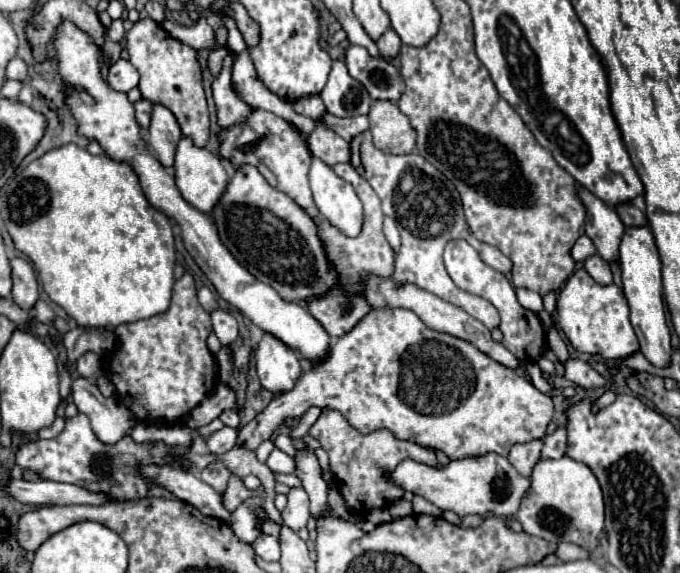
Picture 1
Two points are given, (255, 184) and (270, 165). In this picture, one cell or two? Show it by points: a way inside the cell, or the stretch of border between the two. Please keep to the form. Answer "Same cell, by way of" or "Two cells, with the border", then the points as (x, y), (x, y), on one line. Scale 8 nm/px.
Two cells, with the border (235, 170), (242, 165), (254, 165), (272, 187), (282, 191), (282, 193), (286, 193), (288, 197), (291, 197), (314, 219)

